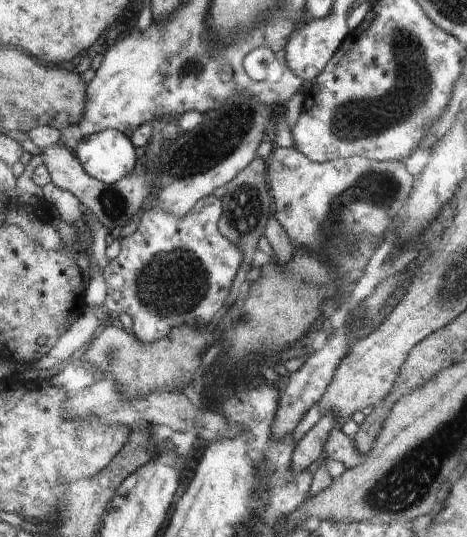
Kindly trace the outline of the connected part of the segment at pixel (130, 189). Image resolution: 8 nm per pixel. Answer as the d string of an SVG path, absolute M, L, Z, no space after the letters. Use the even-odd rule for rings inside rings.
M56 143L42 149L42 152L43 164L48 169L52 184L62 190L72 192L80 200L83 209L92 211L110 231L114 230L114 228L120 228L120 226L126 226L130 222L130 218L134 218L134 214L140 212L140 208L144 206L144 202L148 198L150 190L148 190L146 182L154 180L153 174L146 172L142 176L137 177L130 175L111 185L88 174L77 155L73 154L66 146L59 146ZM134 177L136 177L136 180L134 180Z

